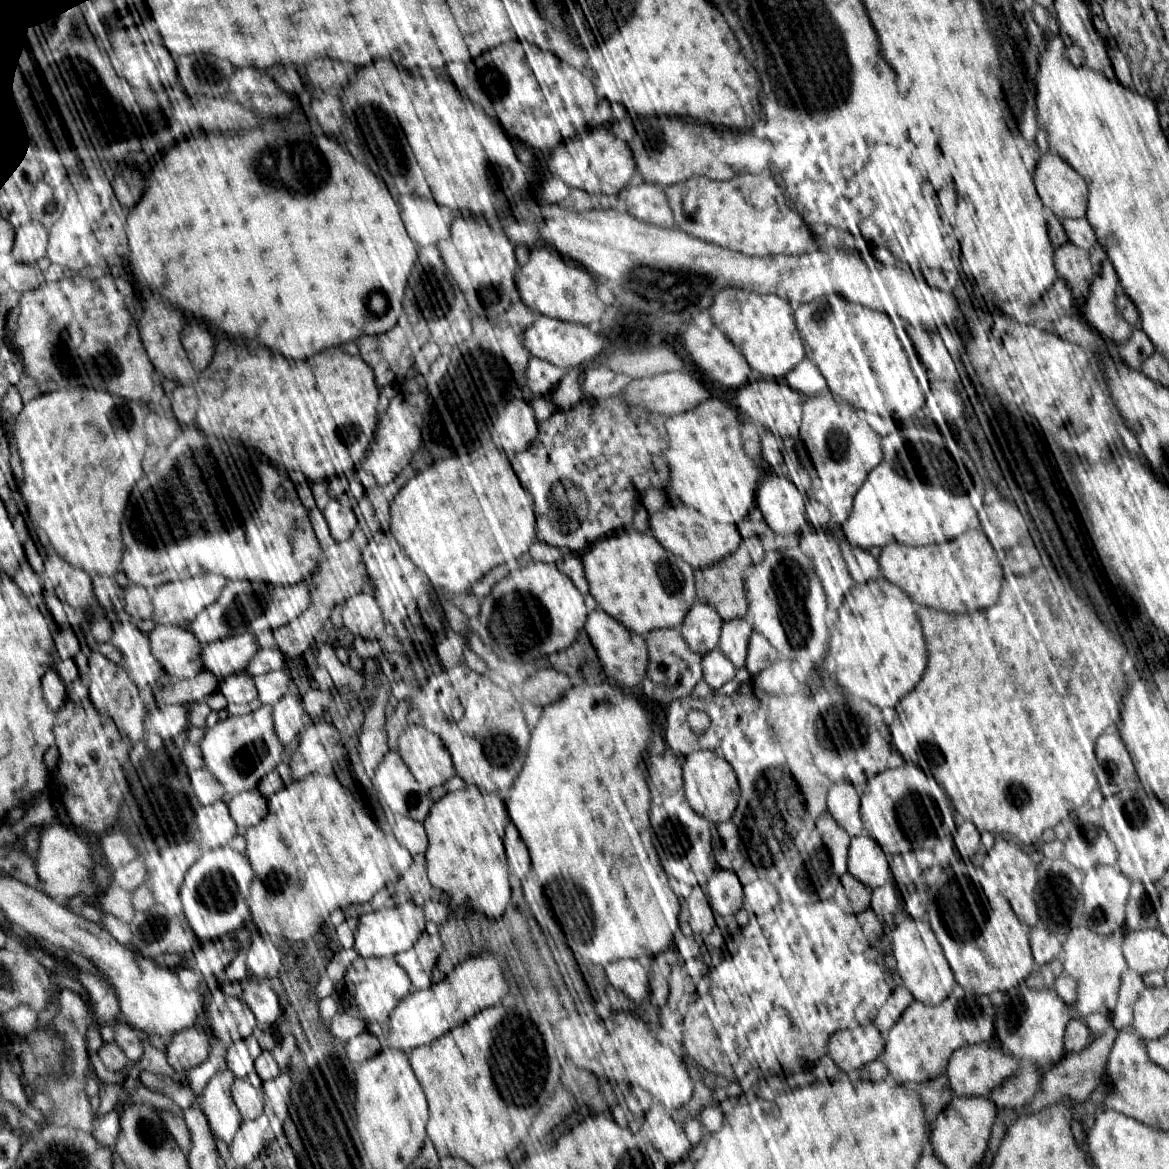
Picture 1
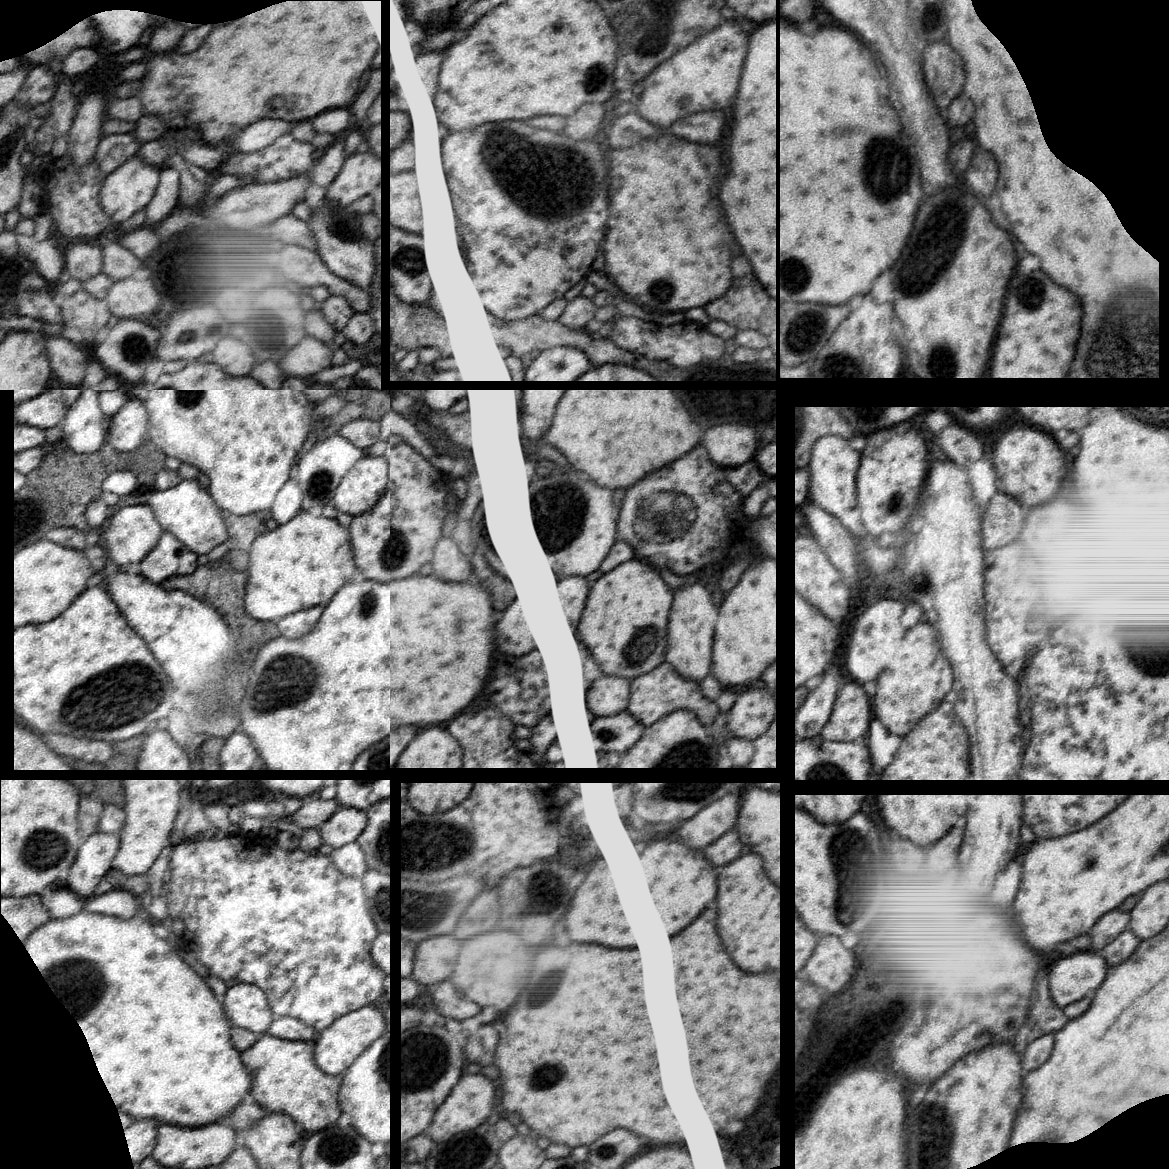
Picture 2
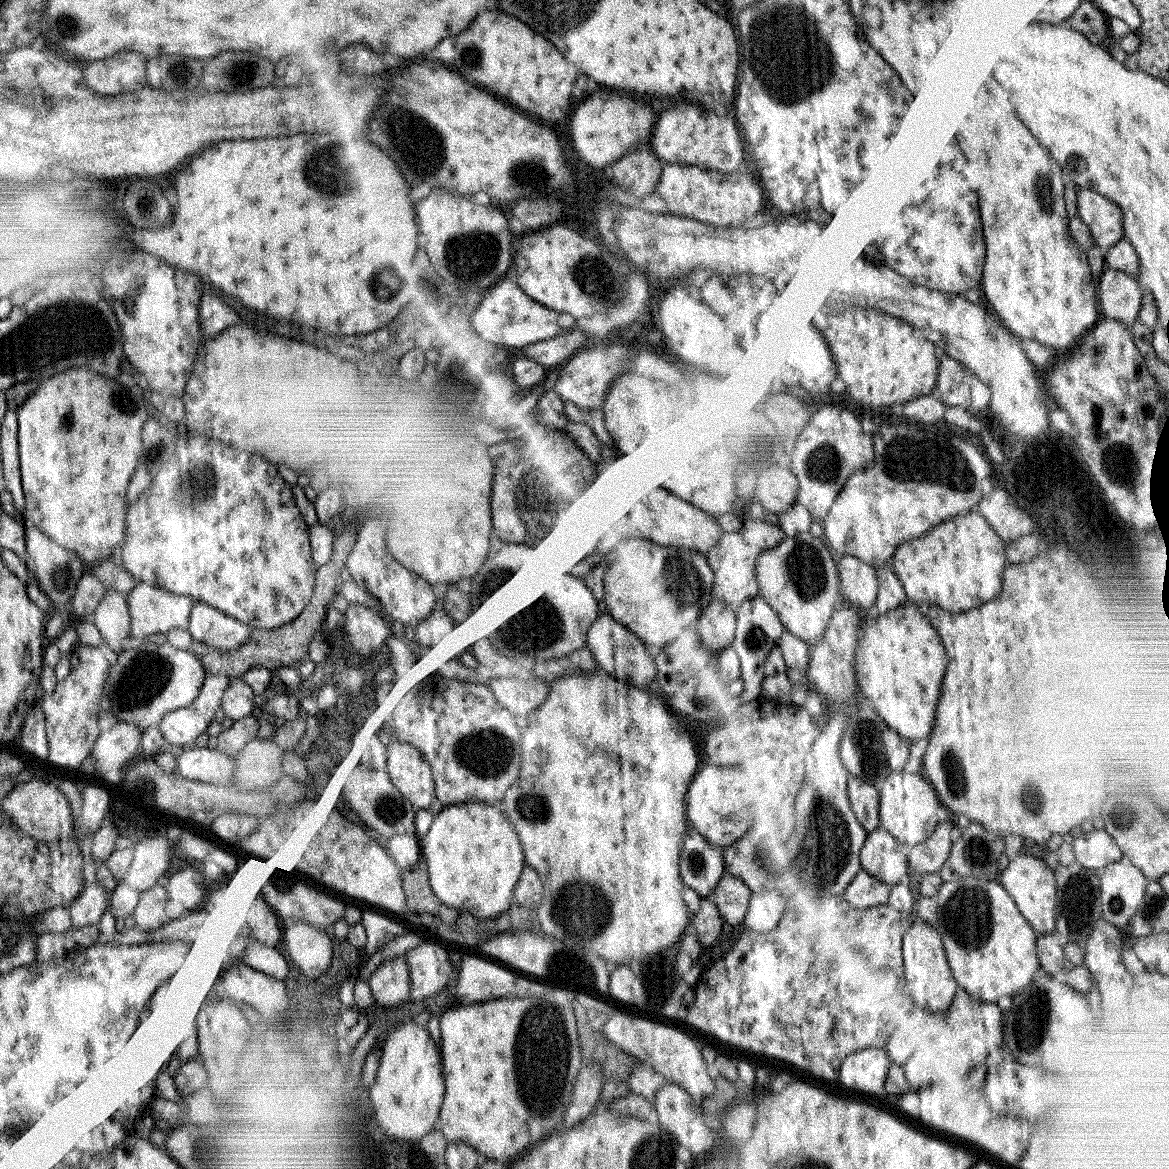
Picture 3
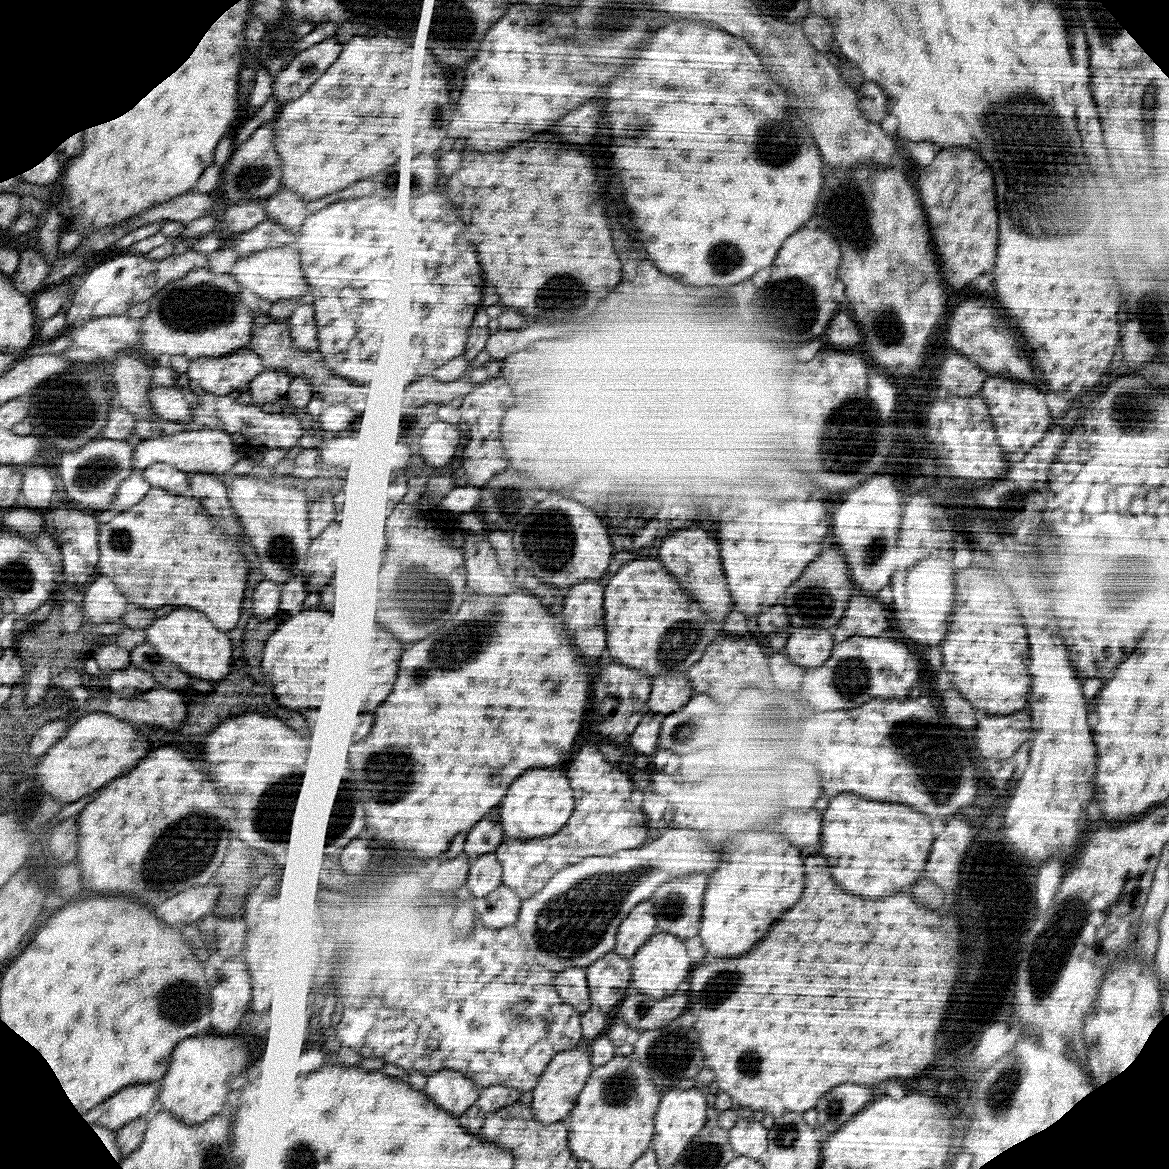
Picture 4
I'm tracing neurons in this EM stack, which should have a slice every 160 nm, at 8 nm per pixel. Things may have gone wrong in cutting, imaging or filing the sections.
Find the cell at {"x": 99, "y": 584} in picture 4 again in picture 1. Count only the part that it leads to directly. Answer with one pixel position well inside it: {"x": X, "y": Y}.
{"x": 264, "y": 959}

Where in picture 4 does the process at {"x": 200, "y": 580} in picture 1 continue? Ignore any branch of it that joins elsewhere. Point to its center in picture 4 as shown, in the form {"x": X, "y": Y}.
{"x": 273, "y": 273}

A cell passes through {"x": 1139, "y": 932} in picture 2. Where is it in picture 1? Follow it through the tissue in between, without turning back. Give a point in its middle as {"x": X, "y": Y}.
{"x": 1061, "y": 188}

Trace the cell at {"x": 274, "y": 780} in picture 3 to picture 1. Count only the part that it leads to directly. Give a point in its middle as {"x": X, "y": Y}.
{"x": 288, "y": 712}

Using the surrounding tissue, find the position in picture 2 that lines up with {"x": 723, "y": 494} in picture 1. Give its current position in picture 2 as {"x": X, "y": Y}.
{"x": 732, "y": 665}

